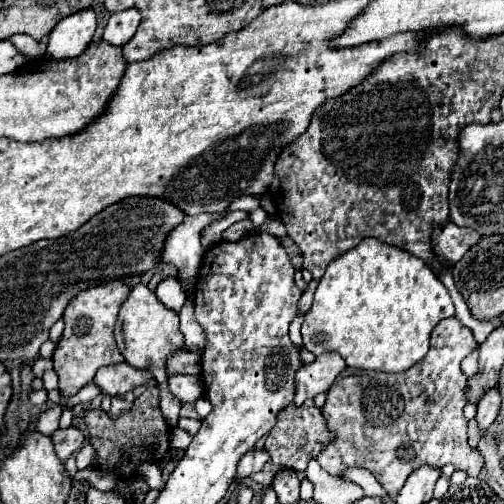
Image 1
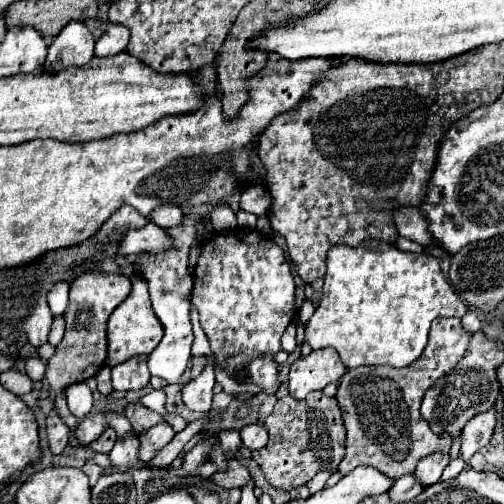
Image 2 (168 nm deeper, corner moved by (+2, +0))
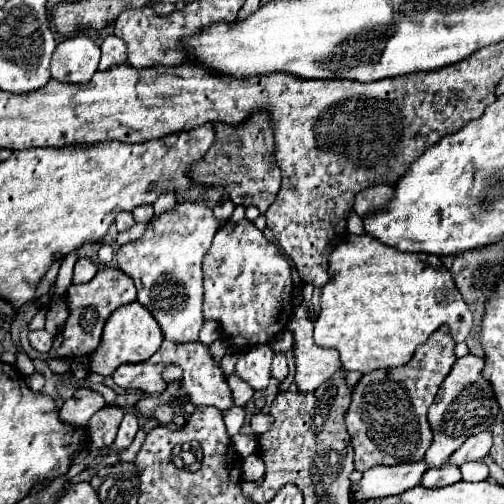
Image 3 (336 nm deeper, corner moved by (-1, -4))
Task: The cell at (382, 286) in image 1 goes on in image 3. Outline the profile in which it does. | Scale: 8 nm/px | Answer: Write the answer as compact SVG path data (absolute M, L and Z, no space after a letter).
M347 236L329 258L329 282L321 288L321 310L315 320L315 342L323 348L335 348L341 354L345 370L357 370L361 374L403 366L411 360L415 348L423 344L439 326L449 326L455 342L463 342L473 326L473 314L463 302L459 288L455 286L449 270L437 256L399 252L379 240L363 236Z

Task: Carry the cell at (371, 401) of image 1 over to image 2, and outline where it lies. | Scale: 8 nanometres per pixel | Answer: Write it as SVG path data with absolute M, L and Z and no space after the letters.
M436 318L436 322L432 322L430 338L422 356L410 366L360 366L348 370L340 378L336 400L348 434L346 456L338 466L340 474L348 474L358 464L368 464L396 480L404 474L412 474L420 458L436 450L450 450L452 436L432 432L420 414L420 404L424 392L464 358L470 340L472 336L464 330L458 318Z

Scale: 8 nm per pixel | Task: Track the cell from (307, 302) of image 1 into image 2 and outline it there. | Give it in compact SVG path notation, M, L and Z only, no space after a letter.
M290 322L282 336L282 350L292 352L296 348L296 322Z

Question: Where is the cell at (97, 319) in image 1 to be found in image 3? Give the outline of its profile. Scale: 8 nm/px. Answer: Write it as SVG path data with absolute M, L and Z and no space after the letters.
M111 266L101 268L97 272L97 276L87 284L71 284L69 286L71 314L69 314L69 318L65 322L63 344L59 346L57 356L59 358L83 360L85 354L93 354L95 348L99 346L103 326L105 326L107 318L111 316L111 312L115 312L119 306L135 302L135 296L137 296L137 292L135 292L135 284L133 284L131 276L127 276L123 270L111 268Z

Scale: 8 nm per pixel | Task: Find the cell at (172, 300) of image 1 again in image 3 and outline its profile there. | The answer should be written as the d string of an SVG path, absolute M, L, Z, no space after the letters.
M177 196L171 212L153 220L145 234L119 248L117 264L137 286L137 302L149 308L163 330L165 340L195 342L203 326L203 256L207 254L221 222L203 202L189 202Z

